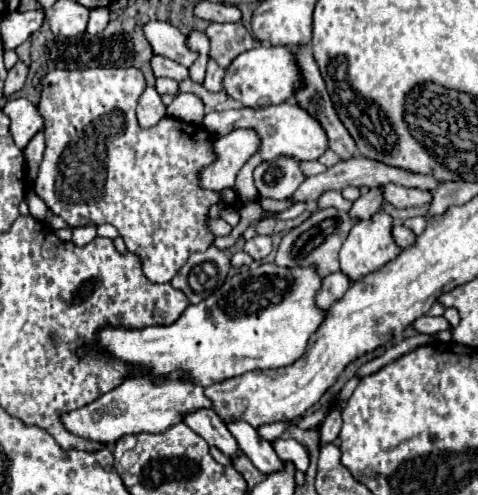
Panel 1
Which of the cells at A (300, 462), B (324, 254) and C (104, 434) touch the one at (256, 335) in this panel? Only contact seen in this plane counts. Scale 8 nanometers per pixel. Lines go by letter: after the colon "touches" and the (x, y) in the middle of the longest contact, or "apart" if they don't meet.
A: apart
B: touches (299, 266)
C: touches (173, 372)

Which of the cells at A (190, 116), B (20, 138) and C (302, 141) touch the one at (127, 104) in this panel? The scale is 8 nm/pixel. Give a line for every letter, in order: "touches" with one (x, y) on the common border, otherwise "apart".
A: touches (184, 121)
B: touches (41, 117)
C: touches (207, 131)

